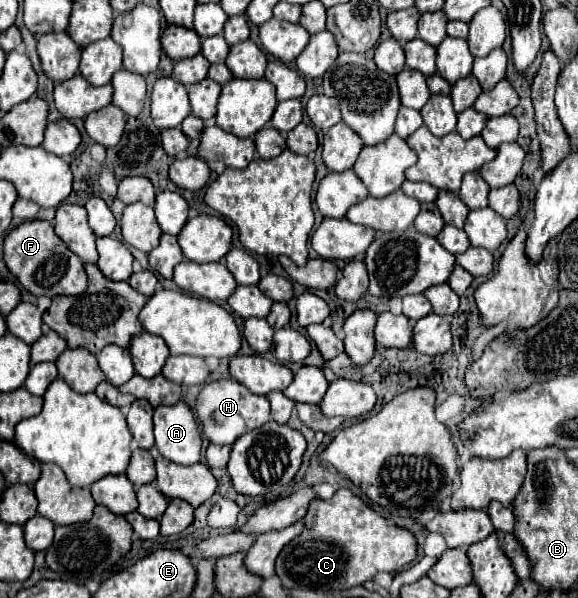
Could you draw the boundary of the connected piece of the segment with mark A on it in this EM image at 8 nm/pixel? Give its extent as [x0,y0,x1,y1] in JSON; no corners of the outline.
[154,400,202,466]

